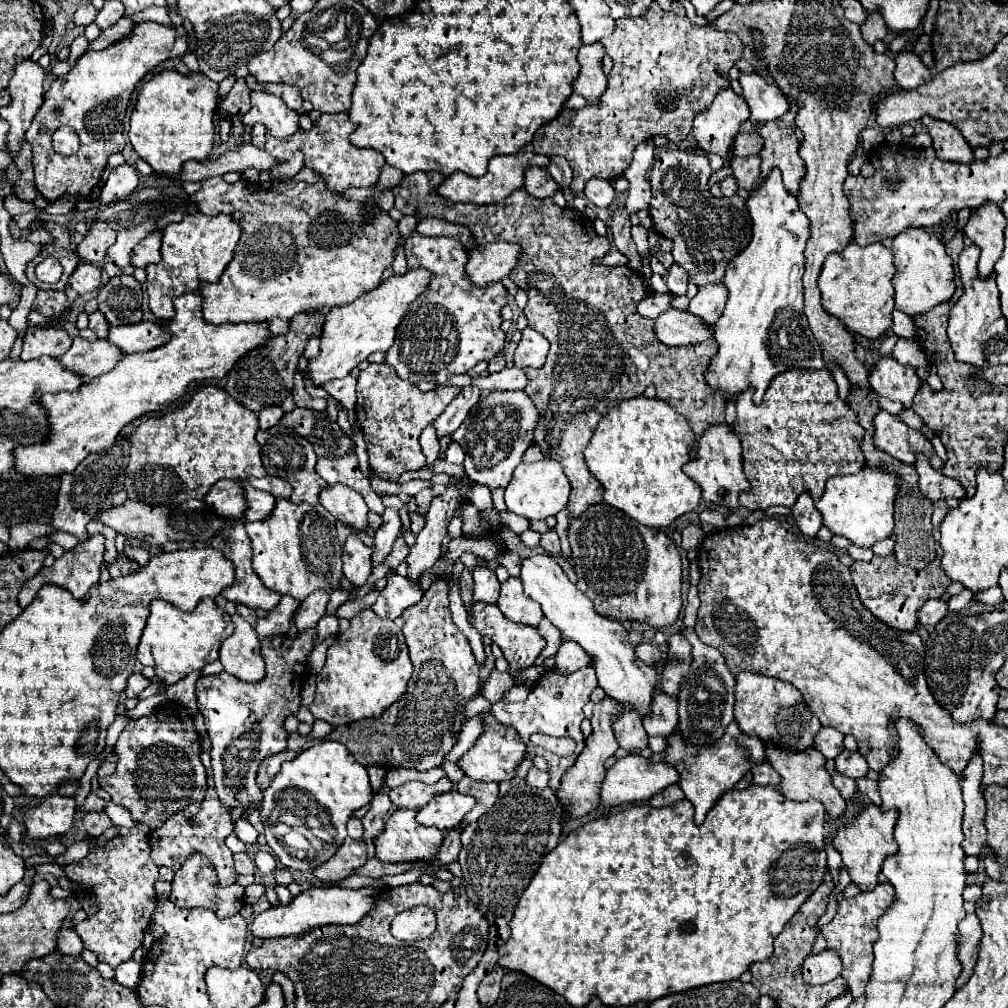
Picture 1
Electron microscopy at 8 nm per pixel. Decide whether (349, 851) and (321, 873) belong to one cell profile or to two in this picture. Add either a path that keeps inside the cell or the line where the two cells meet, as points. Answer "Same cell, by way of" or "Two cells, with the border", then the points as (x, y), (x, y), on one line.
Same cell, by way of (337, 863)

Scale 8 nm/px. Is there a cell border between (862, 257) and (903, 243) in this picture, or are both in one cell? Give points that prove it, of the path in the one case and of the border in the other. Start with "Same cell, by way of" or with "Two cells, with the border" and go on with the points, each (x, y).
Two cells, with the border (891, 249), (893, 254), (894, 266), (896, 266), (897, 270), (896, 277), (893, 279), (892, 282), (895, 290), (895, 309)

